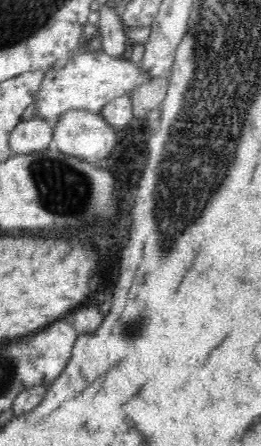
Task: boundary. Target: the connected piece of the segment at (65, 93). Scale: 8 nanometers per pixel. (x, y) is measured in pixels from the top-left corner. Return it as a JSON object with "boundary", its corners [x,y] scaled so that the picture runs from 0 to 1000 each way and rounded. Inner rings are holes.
{"boundary":[[[391,112],[295,114],[276,132],[245,132],[226,152],[172,166],[126,256],[211,278],[253,249],[379,253],[433,220],[494,211],[536,188],[575,186],[579,179],[579,170],[540,157],[533,141],[421,126]]]}

